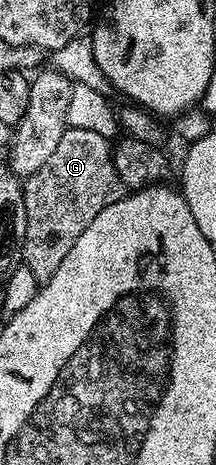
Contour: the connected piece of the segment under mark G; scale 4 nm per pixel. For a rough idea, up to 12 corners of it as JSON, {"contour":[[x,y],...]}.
{"contour":[[66,129],[23,183],[23,266],[51,278],[127,188],[110,140]]}

